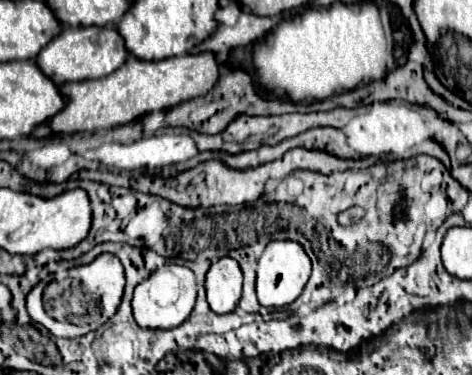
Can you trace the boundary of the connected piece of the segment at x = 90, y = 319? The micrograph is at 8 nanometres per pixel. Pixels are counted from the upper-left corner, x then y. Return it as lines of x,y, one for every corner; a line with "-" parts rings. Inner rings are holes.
103,253
87,265
73,267
71,279
51,281
47,285
37,283
27,293
27,313
35,323
41,323
51,335
75,339
85,333
97,331
109,317
113,317
121,303
123,287
125,275
121,261
111,253

